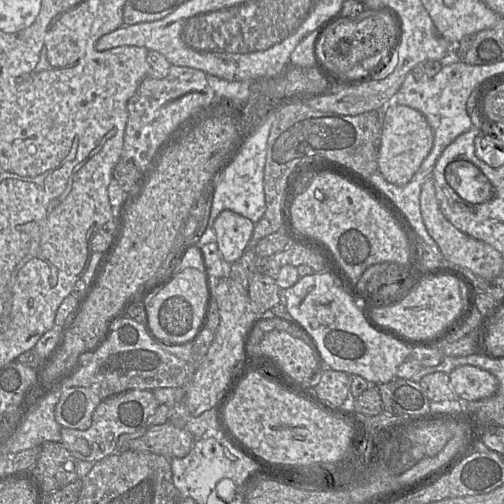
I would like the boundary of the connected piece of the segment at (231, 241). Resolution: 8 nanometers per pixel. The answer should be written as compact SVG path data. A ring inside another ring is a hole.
M231 210L222 211L214 222L217 244L223 260L231 265L241 258L255 227L250 219Z

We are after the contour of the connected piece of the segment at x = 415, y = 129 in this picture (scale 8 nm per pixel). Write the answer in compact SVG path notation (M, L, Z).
M389 104L382 112L378 171L392 184L397 186L406 185L430 153L433 143L433 130L418 110L405 105Z

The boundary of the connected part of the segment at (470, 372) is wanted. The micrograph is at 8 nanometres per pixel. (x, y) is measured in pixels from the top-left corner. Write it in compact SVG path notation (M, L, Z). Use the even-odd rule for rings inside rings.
M463 365L449 374L451 388L466 401L479 401L494 395L499 389L498 379L476 366Z

